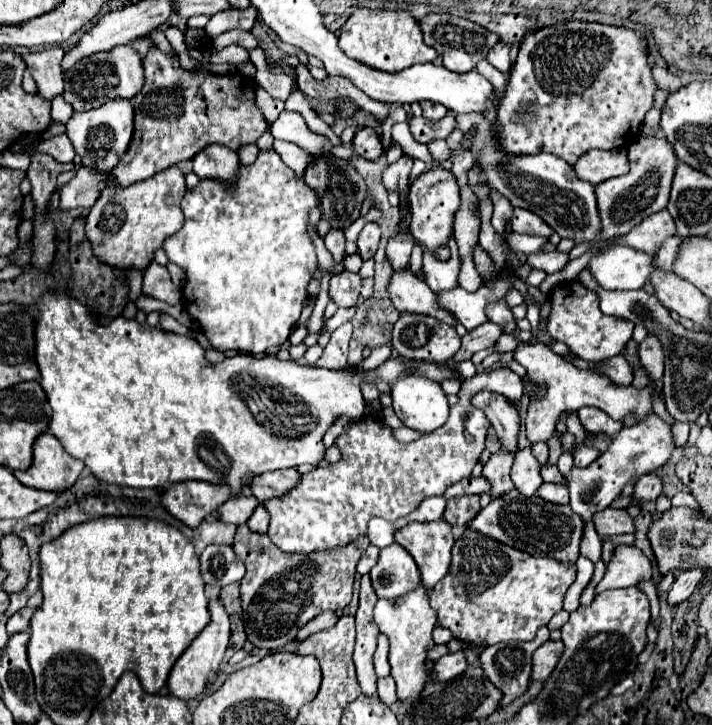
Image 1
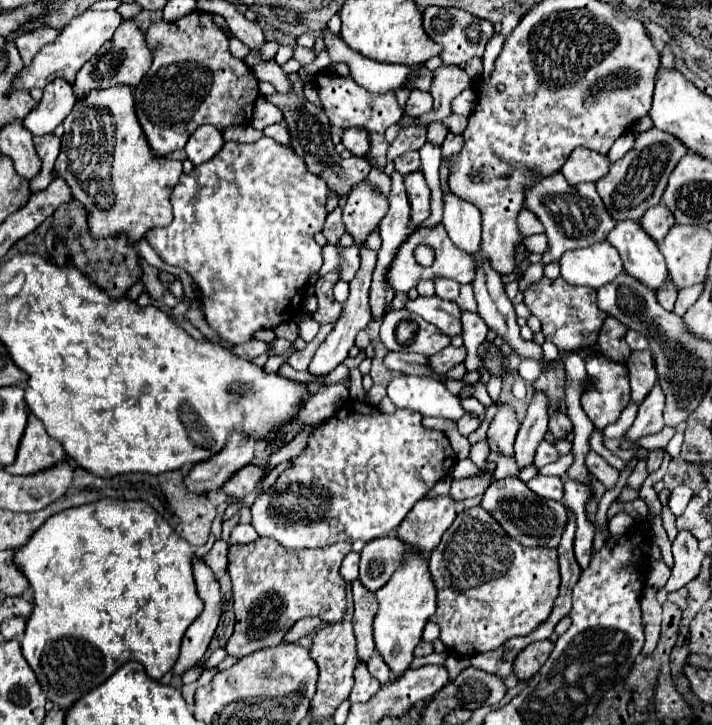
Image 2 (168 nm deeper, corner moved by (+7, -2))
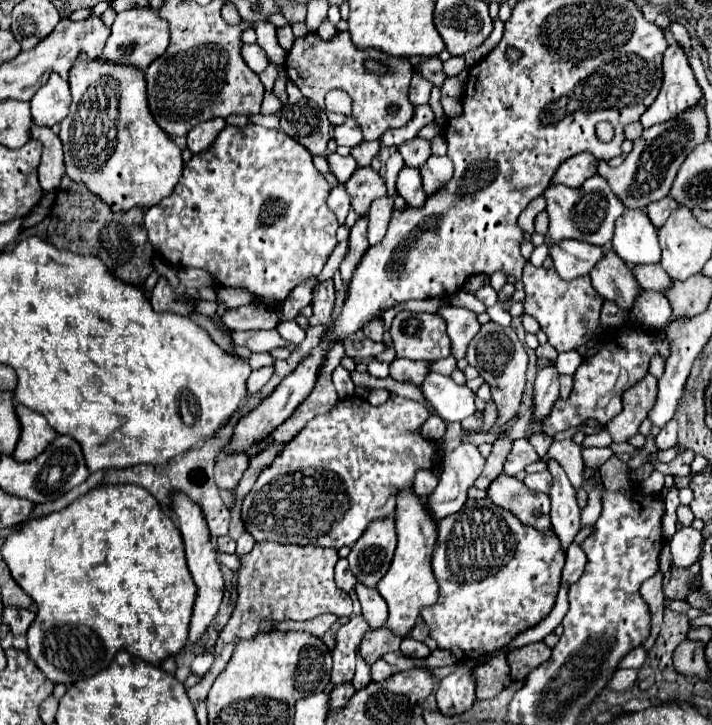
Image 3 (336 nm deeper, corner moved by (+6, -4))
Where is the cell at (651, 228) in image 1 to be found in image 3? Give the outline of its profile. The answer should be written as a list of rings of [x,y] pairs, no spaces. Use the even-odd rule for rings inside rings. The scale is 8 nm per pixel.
[[[664,197],[656,203],[650,203],[650,207],[646,207],[646,213],[648,213],[648,219],[652,221],[652,225],[656,229],[662,227],[662,223],[668,219],[668,215],[678,207],[678,203],[672,199],[672,197]]]

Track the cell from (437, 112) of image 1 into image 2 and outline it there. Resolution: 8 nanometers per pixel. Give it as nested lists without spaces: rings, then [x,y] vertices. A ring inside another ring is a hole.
[[[411,91],[407,103],[405,103],[405,113],[411,117],[421,117],[423,113],[427,113],[433,107],[433,97],[427,91]]]

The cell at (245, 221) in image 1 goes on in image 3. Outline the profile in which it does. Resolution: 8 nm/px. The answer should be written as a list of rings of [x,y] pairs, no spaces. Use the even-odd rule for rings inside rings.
[[[226,125],[208,151],[194,155],[190,163],[184,165],[184,173],[172,195],[144,213],[144,225],[154,251],[172,267],[202,269],[214,275],[222,287],[244,289],[264,305],[280,303],[306,277],[318,275],[324,269],[338,243],[338,221],[326,205],[328,193],[330,185],[316,171],[310,151],[298,141],[282,131],[260,125],[244,129]]]

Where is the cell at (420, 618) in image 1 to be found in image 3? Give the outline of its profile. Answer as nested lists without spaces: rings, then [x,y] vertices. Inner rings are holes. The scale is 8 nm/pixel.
[[[402,491],[402,495],[398,495],[398,507],[396,507],[394,519],[396,519],[396,531],[398,531],[398,547],[396,547],[390,569],[384,575],[384,579],[376,585],[376,591],[388,603],[390,613],[388,613],[386,627],[390,627],[394,635],[404,639],[414,629],[420,617],[420,611],[424,607],[434,605],[438,599],[438,585],[430,569],[432,549],[436,545],[436,523],[434,519],[430,519],[424,499],[420,499],[414,491]]]

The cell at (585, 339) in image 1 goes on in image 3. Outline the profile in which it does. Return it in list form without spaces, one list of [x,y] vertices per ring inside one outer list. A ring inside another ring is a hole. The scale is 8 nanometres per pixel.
[[[530,261],[524,267],[522,273],[522,283],[524,283],[524,291],[526,291],[526,299],[524,299],[524,313],[532,315],[538,323],[540,329],[546,333],[548,343],[558,351],[572,351],[580,345],[586,345],[590,339],[594,339],[596,331],[600,329],[600,309],[604,299],[594,291],[590,277],[578,277],[572,281],[564,281],[558,277],[558,273],[554,269],[544,269],[544,267],[534,267]]]

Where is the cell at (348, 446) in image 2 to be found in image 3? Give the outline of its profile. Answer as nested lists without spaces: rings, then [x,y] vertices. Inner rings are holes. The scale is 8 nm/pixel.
[[[362,397],[342,399],[326,415],[318,415],[306,423],[306,427],[286,445],[282,455],[262,471],[242,503],[242,521],[246,529],[256,541],[334,549],[354,545],[364,535],[366,525],[390,517],[396,511],[398,493],[414,487],[414,477],[420,469],[432,471],[438,465],[440,455],[436,443],[424,439],[420,433],[420,427],[428,417],[430,411],[422,403],[404,397],[390,397],[378,407],[372,407]]]

